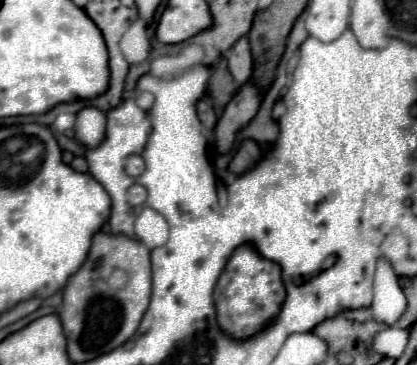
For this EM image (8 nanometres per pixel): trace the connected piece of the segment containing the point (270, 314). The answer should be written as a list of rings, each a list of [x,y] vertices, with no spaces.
[[[239,246],[227,262],[215,288],[217,322],[221,324],[221,328],[237,338],[251,336],[277,316],[283,300],[285,288],[281,282],[281,268],[275,262],[261,258],[253,250],[253,246]]]

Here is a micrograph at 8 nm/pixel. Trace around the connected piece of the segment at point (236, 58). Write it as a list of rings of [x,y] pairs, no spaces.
[[[241,36],[233,44],[233,48],[227,52],[227,60],[229,60],[229,70],[235,78],[235,84],[243,84],[245,80],[249,80],[249,76],[253,74],[253,54],[251,54],[247,36]]]

